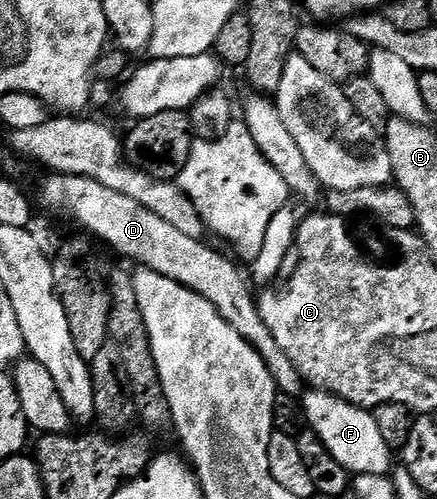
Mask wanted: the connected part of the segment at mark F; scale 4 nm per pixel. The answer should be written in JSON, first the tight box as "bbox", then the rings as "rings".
{"bbox":[303,390,394,476],"rings":[[[309,390],[303,396],[303,415],[308,427],[320,438],[323,446],[331,450],[335,462],[342,464],[350,474],[383,476],[394,467],[394,453],[387,442],[383,442],[383,433],[379,431],[379,426],[375,426],[375,418],[370,409],[357,408],[330,392]]]}

